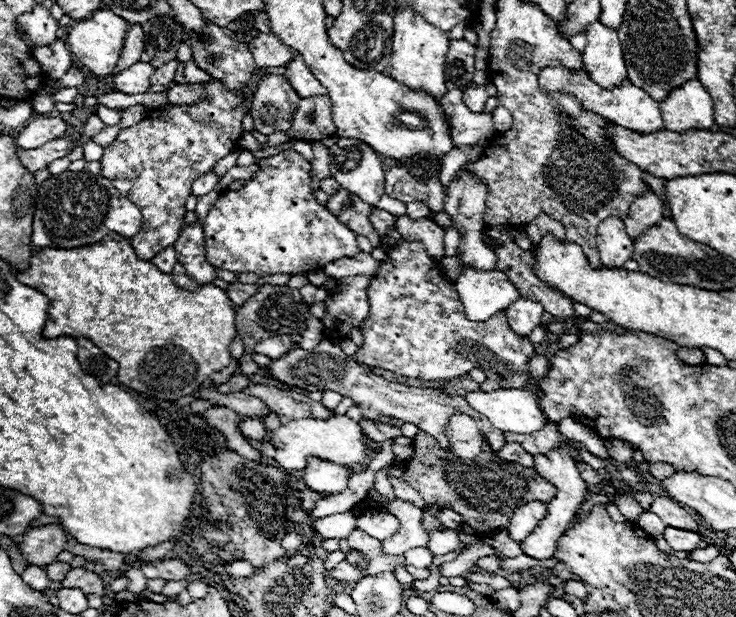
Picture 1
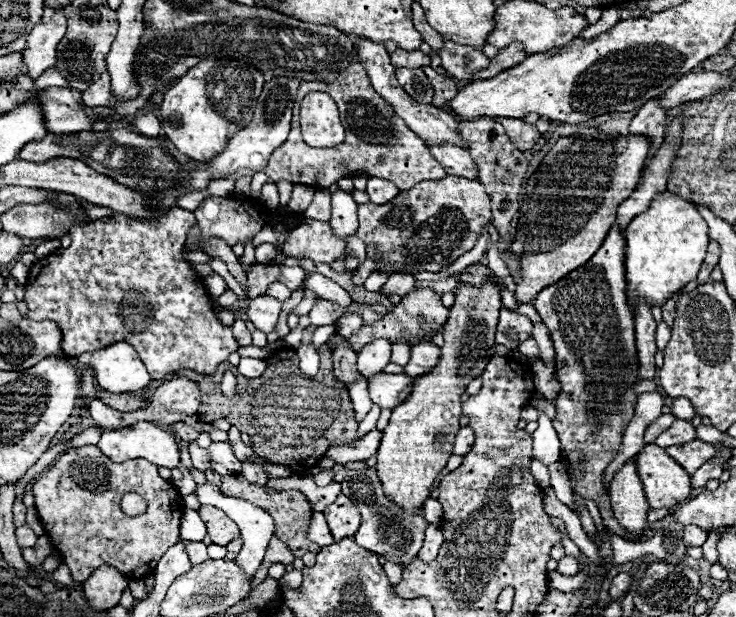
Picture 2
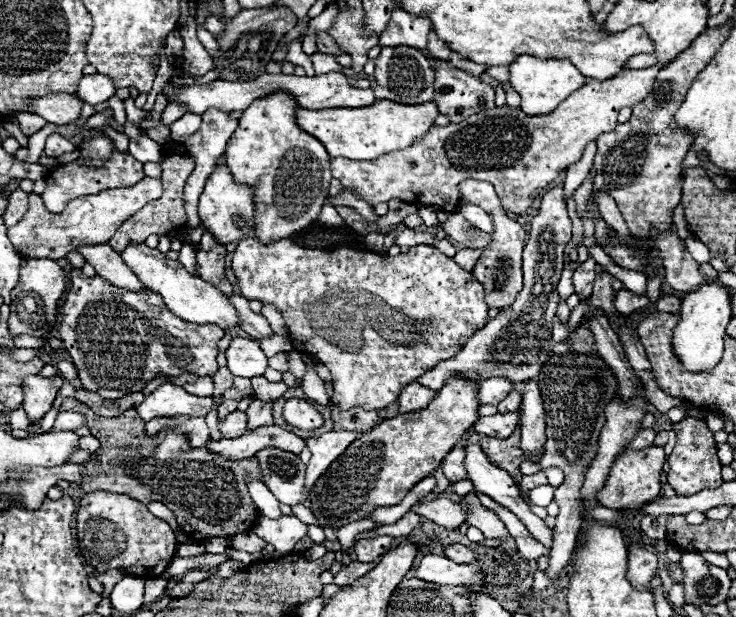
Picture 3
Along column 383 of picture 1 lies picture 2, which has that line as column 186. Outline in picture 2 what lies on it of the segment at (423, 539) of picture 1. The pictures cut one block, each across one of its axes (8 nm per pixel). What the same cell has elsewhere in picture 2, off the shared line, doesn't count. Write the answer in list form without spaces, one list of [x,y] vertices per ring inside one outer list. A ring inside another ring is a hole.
[[[186,542],[186,552],[188,552],[192,564],[200,564],[208,559],[204,542]]]

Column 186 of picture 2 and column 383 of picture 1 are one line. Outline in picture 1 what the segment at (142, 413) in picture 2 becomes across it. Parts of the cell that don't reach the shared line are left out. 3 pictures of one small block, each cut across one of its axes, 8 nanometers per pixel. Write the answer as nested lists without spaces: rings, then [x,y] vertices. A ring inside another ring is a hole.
[[[324,340],[312,352],[306,352],[302,348],[290,350],[280,360],[272,362],[272,368],[268,368],[268,374],[272,374],[276,380],[280,380],[284,384],[298,386],[298,388],[304,388],[308,392],[314,392],[314,390],[320,390],[320,392],[334,390],[334,392],[338,392],[342,396],[348,396],[348,398],[352,398],[360,406],[362,416],[370,418],[370,420],[392,416],[392,418],[400,418],[404,422],[412,422],[420,430],[424,430],[430,436],[434,436],[441,448],[449,447],[449,441],[445,436],[445,426],[448,424],[450,416],[454,416],[458,412],[460,414],[468,414],[470,418],[476,420],[484,440],[488,442],[488,446],[494,452],[498,452],[502,448],[502,442],[506,442],[502,432],[498,428],[490,426],[490,422],[482,414],[472,410],[462,396],[448,396],[448,394],[440,394],[440,392],[428,390],[428,388],[410,388],[410,386],[386,382],[384,378],[372,374],[368,368],[364,368],[356,360],[348,358],[342,352],[342,348],[338,344],[332,344],[330,340]]]

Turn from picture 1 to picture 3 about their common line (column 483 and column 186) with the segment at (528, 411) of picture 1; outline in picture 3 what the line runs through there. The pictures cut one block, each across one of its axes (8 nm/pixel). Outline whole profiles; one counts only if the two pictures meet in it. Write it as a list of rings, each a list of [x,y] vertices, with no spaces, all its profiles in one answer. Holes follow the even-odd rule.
[[[162,384],[150,396],[146,396],[146,400],[136,410],[140,418],[148,422],[156,416],[176,416],[176,414],[206,416],[212,406],[214,406],[212,398],[192,396],[182,386]]]

